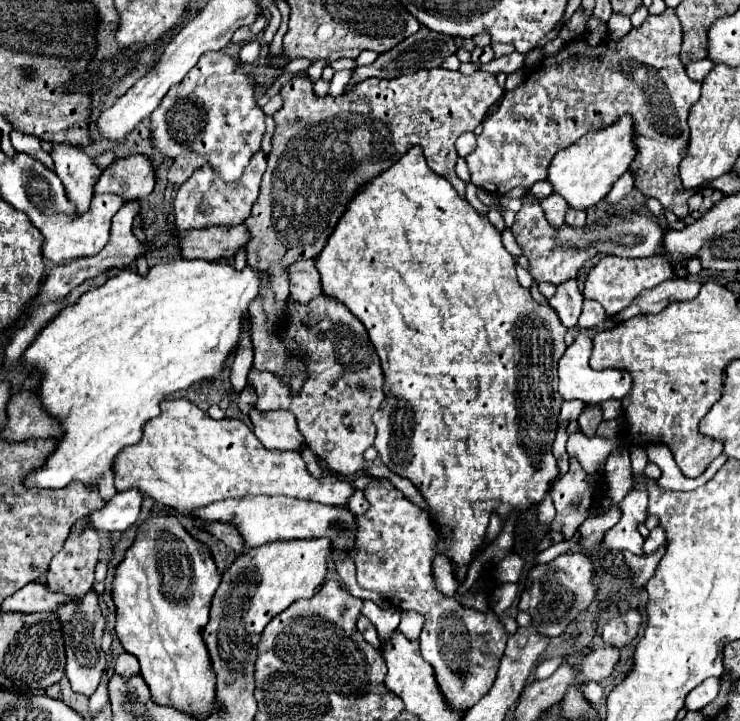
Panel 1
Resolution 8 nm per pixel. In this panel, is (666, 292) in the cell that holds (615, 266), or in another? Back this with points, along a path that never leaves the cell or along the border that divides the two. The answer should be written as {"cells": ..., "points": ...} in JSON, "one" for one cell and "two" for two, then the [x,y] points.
{"cells":"two","points":[[616,316],[617,313],[625,310],[644,290],[655,288],[662,284],[662,282],[674,278]]}

